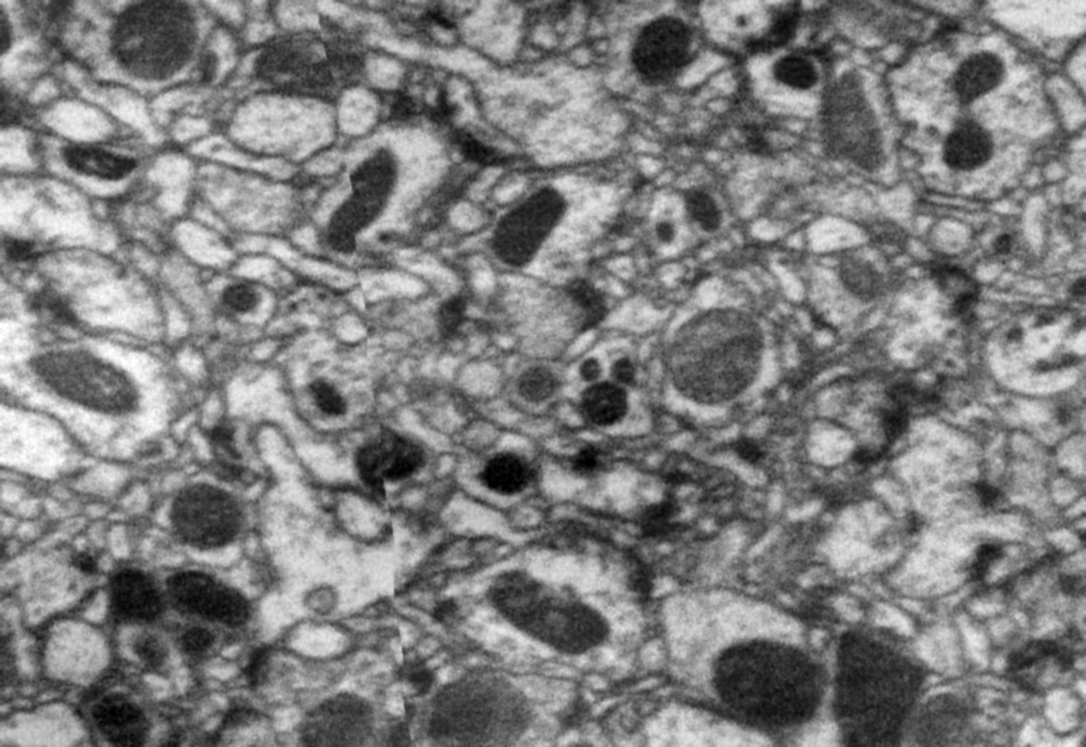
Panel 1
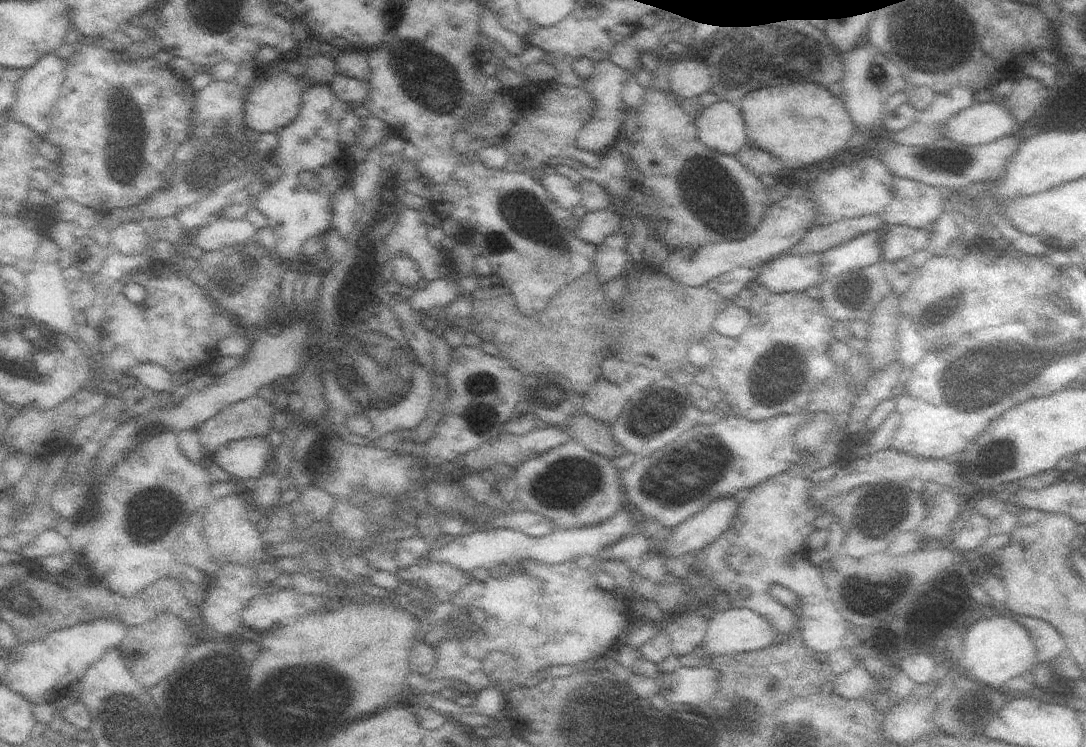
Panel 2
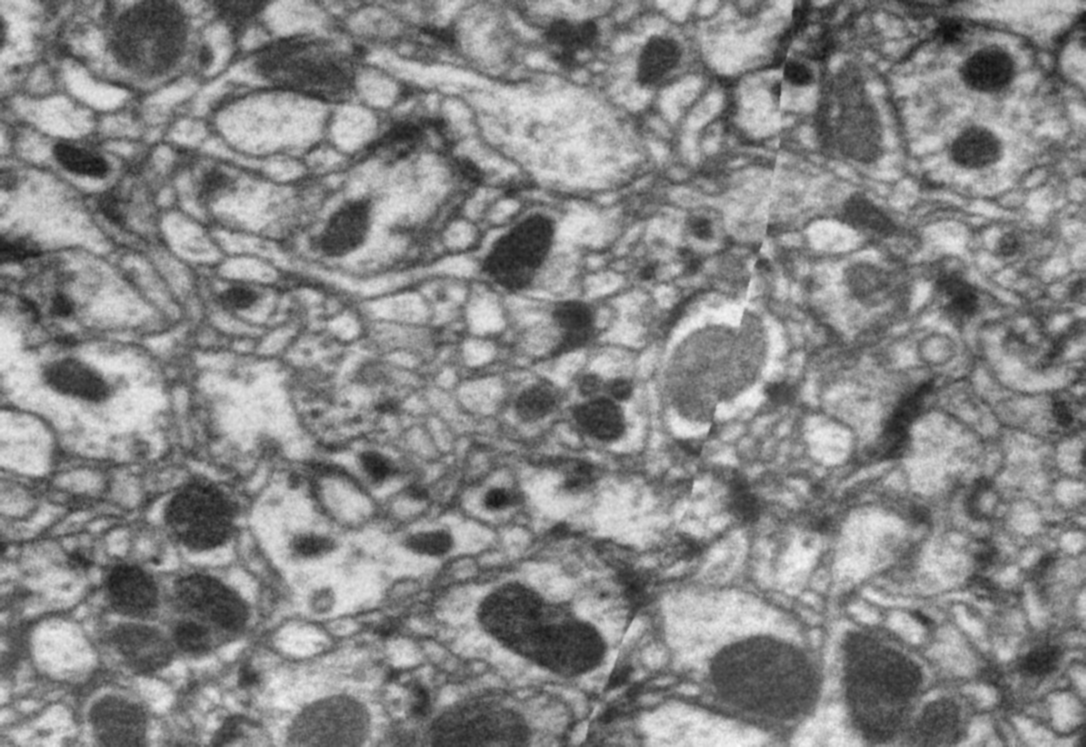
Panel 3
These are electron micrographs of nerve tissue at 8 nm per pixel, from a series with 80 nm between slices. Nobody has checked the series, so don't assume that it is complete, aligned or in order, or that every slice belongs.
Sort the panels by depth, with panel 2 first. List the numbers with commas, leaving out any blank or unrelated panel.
2, 1, 3

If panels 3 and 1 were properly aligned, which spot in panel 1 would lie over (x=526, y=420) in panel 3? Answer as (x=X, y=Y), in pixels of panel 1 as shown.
(x=528, y=401)

